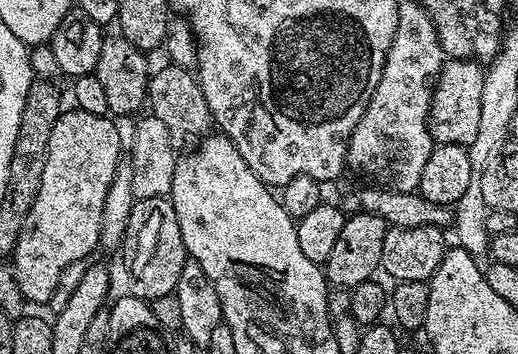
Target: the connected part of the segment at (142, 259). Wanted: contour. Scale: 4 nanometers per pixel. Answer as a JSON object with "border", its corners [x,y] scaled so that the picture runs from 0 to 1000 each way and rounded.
{"border":[[[324,556],[276,559],[259,568],[257,596],[249,613],[247,681],[257,681],[257,709],[249,718],[249,819],[259,842],[293,847],[307,836],[322,836],[336,828],[346,802],[346,768],[353,768],[361,737],[357,692],[353,689],[353,655],[346,655],[346,621],[338,610],[338,588]]]}

